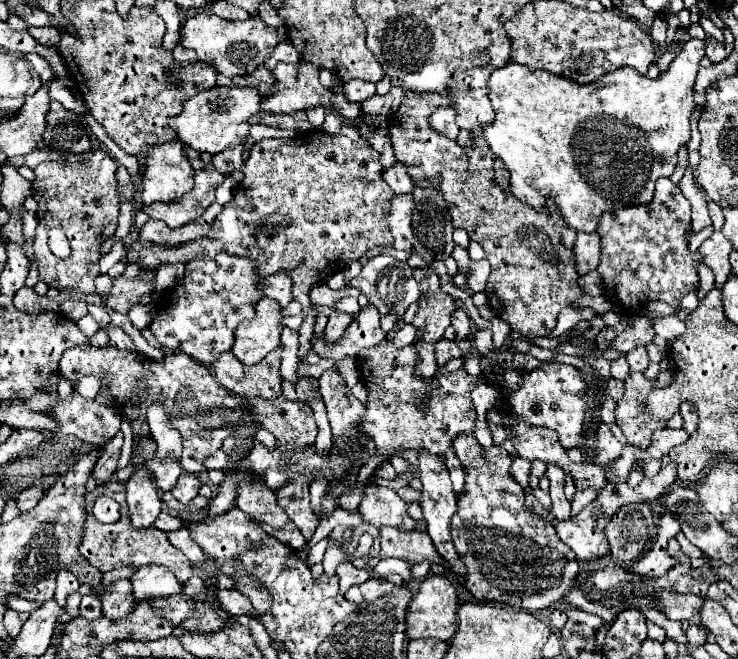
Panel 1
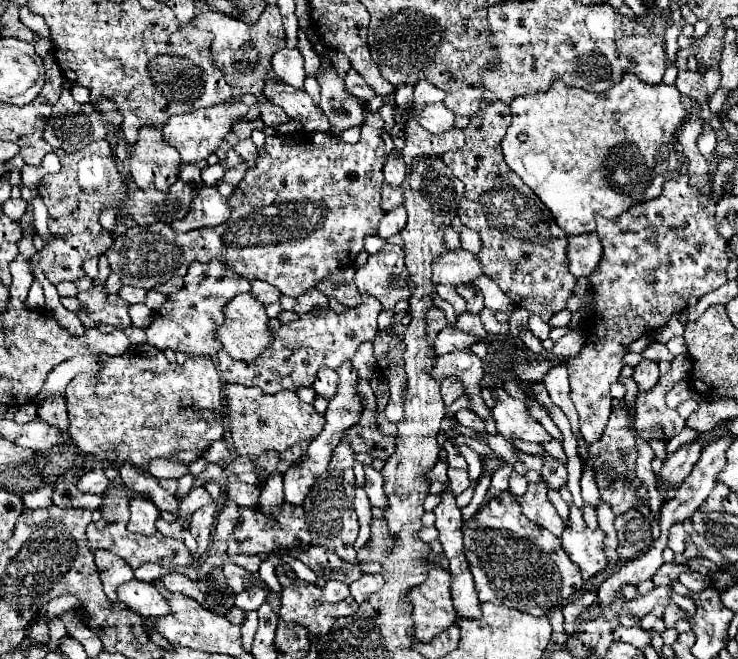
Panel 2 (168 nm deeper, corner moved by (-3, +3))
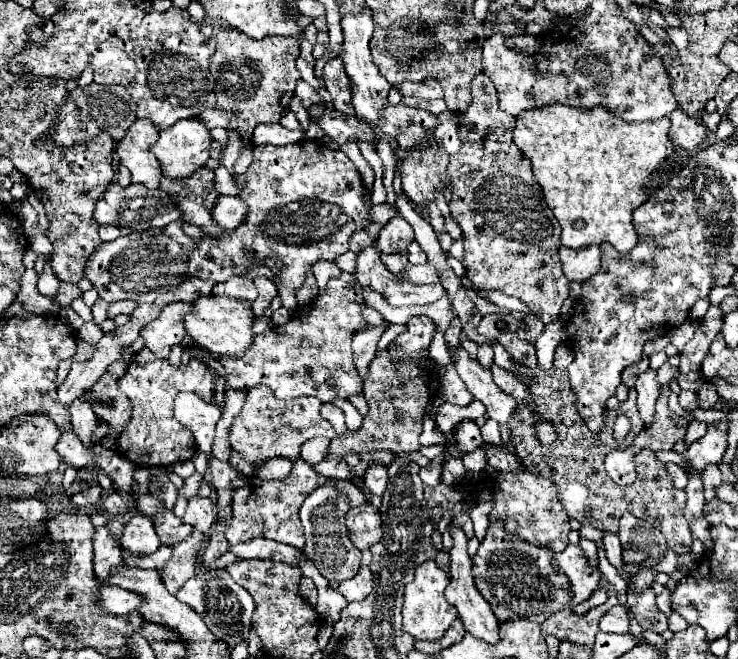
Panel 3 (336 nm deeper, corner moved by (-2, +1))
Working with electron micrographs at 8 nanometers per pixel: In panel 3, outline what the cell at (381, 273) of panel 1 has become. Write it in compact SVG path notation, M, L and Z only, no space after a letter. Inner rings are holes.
M370 245L358 253L354 277L364 289L378 291L390 305L426 305L442 295L446 295L442 285L414 285L406 279L400 279L380 259L380 251Z

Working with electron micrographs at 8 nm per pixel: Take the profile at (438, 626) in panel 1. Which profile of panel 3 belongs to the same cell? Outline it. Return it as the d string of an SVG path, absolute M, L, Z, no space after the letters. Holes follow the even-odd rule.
M424 561L422 565L416 567L414 581L410 581L404 591L404 607L402 607L402 617L404 617L402 629L408 635L420 641L438 641L444 635L446 627L450 627L450 623L458 617L454 605L450 605L444 599L446 585L448 585L448 575L444 569L436 565L436 561Z

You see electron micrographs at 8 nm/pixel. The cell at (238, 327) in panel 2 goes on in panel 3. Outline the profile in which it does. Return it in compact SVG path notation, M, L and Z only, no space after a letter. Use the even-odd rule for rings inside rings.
M198 297L192 305L192 311L184 317L184 323L188 335L196 341L196 345L214 355L242 357L250 343L254 343L254 313L250 309L250 303L234 297Z

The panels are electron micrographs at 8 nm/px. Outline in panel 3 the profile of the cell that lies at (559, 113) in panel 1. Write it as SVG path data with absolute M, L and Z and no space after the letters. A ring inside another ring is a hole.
M552 103L538 109L534 107L516 119L514 143L522 151L522 159L530 161L534 179L542 187L544 199L562 227L562 245L578 249L608 241L622 255L636 245L638 237L632 227L632 211L654 197L656 191L682 169L680 155L668 139L668 129L668 117L646 123L626 123L624 119L610 115L606 107L592 107L590 111L582 111L582 107L566 107L562 103Z

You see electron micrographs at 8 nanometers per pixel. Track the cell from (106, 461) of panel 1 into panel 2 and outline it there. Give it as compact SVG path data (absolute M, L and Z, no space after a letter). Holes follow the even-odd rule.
M95 469L93 473L87 473L81 477L81 481L77 483L77 489L81 493L95 493L95 495L101 495L103 489L107 489L109 485L109 479L105 477L105 471L103 469Z

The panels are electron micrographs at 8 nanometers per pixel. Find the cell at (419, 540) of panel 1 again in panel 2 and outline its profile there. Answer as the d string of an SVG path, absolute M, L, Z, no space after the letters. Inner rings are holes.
M371 519L371 537L369 537L369 543L363 549L359 549L359 561L381 563L383 557L387 557L387 553L391 551L391 545L393 545L393 539L389 537L387 521Z

